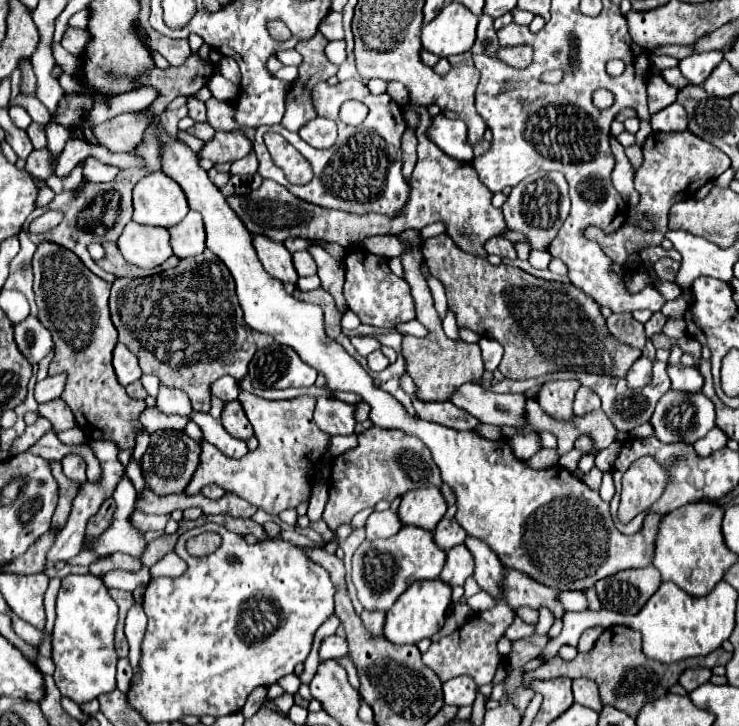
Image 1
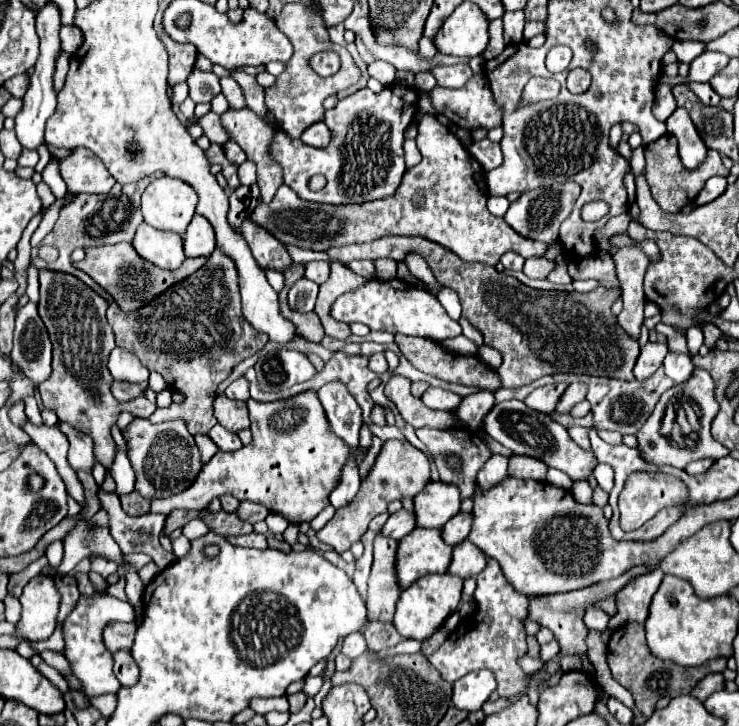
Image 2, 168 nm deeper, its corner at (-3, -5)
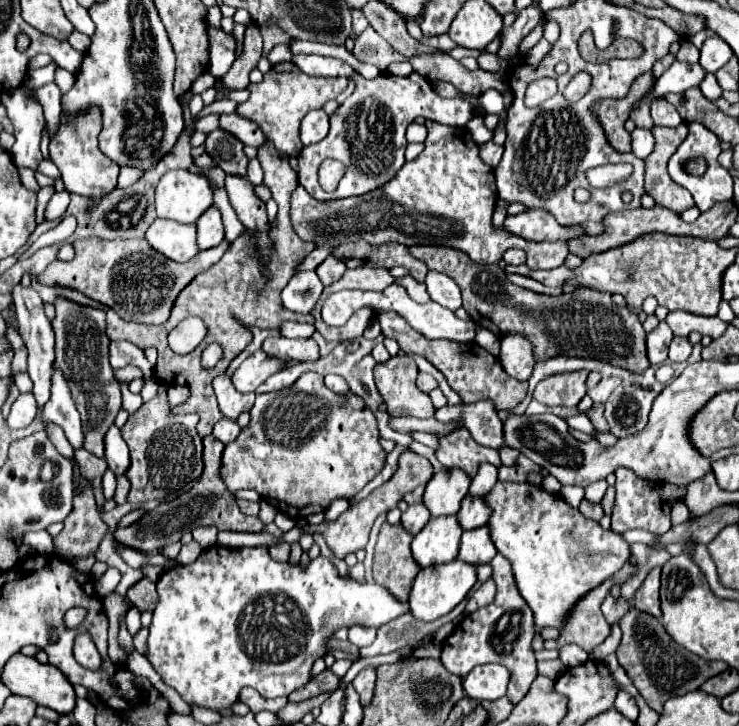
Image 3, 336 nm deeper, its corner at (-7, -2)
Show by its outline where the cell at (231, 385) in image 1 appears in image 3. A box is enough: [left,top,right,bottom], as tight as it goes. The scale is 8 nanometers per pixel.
[232,351,284,393]

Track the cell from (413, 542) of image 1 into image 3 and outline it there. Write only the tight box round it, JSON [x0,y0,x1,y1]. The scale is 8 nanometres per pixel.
[412,515,462,569]

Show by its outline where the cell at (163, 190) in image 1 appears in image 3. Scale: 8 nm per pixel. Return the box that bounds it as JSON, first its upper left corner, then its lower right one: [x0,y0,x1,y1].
[156,169,210,223]

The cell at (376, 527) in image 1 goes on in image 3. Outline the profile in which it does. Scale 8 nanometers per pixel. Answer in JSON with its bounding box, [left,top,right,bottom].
[402,503,430,535]

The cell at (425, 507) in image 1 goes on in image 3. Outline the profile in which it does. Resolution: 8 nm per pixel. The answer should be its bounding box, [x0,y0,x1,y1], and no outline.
[424,469,470,517]

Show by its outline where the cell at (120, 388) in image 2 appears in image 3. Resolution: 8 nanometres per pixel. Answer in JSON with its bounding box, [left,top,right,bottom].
[114,367,142,383]

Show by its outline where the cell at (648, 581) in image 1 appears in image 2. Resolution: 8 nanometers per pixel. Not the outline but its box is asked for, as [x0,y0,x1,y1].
[610,568,664,628]

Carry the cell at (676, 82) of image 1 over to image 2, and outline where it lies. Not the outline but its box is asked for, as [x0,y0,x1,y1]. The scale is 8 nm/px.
[688,82,720,106]

